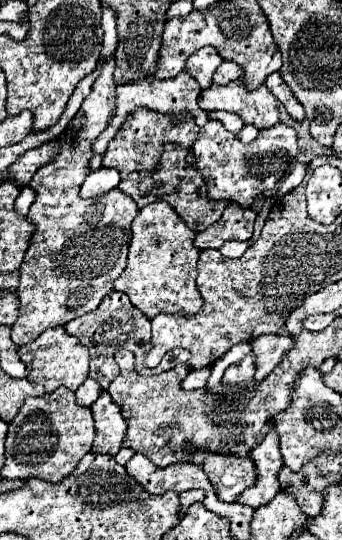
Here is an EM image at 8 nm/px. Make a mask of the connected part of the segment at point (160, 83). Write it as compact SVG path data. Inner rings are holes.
M182 70L176 78L168 78L168 80L158 80L158 78L154 78L154 76L150 76L150 78L144 78L144 80L140 80L140 82L128 82L128 84L120 84L118 86L118 90L116 90L116 110L114 110L114 116L112 116L112 122L108 124L108 128L96 138L96 142L94 142L94 146L92 146L92 150L96 152L96 154L104 154L104 150L108 148L108 142L114 138L114 134L120 130L120 126L124 124L124 120L128 118L128 114L132 114L136 108L148 108L148 110L156 110L156 112L160 112L160 114L166 114L166 116L170 116L172 120L180 120L180 114L182 112L186 112L186 114L190 114L192 118L194 118L194 122L198 124L198 126L204 126L206 122L208 122L208 116L206 116L206 110L202 110L200 106L198 106L198 96L200 96L200 86L198 86L198 82L186 72L186 70Z

